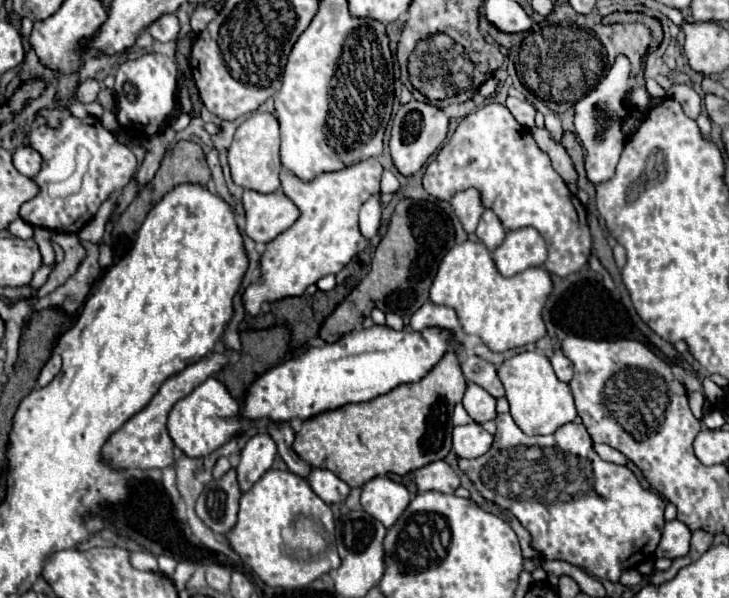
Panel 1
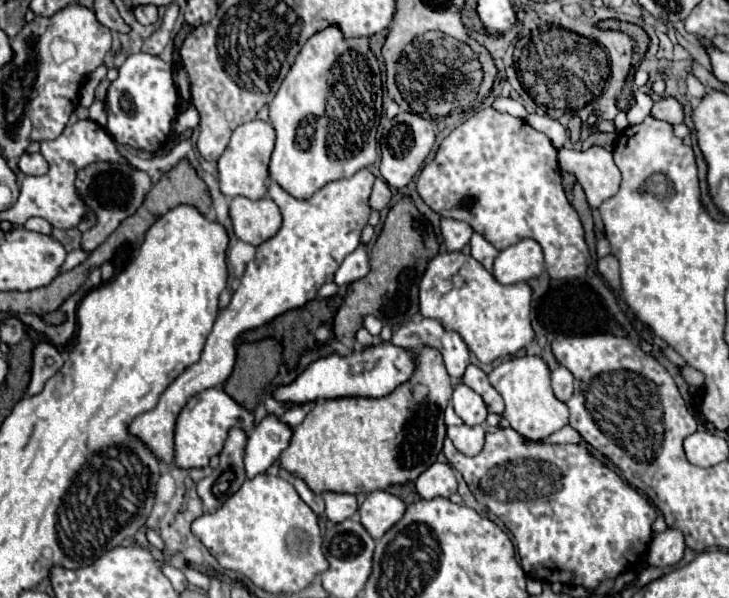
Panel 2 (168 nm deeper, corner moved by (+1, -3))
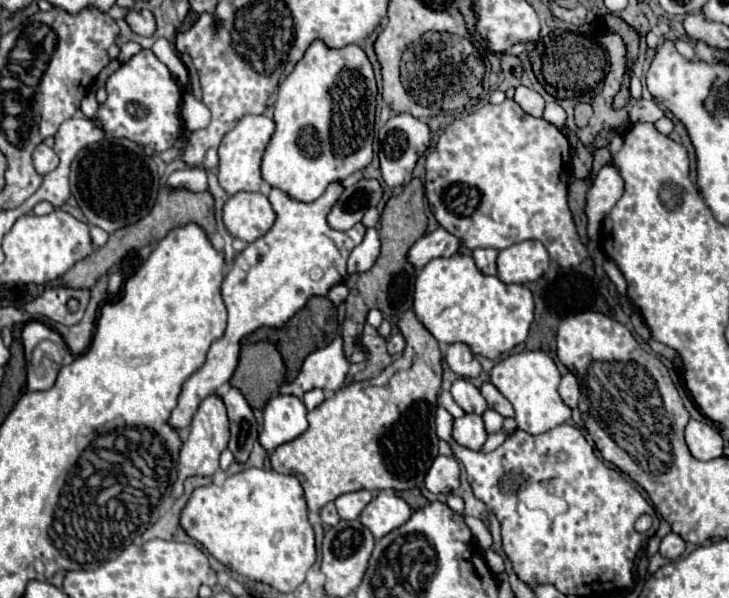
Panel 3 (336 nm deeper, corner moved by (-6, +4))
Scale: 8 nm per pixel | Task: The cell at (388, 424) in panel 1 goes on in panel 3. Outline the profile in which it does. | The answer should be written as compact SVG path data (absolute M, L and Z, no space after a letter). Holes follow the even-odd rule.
M412 310L404 312L396 322L400 334L406 340L402 358L384 368L376 378L352 382L340 388L332 398L308 414L308 430L292 442L278 446L270 452L272 470L278 474L296 476L304 488L306 504L310 512L320 512L324 504L334 502L338 496L356 490L410 490L424 482L428 468L438 456L438 436L434 426L434 410L438 406L438 392L442 384L442 352L434 336L424 328Z

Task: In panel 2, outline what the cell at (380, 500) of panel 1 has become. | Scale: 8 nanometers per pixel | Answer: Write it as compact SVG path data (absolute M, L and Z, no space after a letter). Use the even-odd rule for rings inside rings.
M371 491L359 507L361 523L373 539L381 539L405 513L405 503L389 491Z

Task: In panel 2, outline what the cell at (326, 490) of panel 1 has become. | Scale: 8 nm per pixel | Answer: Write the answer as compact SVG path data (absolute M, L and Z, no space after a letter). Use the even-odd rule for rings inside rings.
M327 491L327 493L323 493L323 499L325 499L325 515L333 523L341 523L341 521L353 517L357 511L355 495Z

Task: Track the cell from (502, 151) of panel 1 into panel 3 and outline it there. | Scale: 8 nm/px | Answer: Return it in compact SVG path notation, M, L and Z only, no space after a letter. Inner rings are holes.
M514 100L502 104L484 104L474 114L454 120L440 134L434 150L426 156L426 198L430 210L446 232L452 232L464 248L504 250L516 242L540 240L550 258L562 268L578 266L588 254L580 242L568 208L568 178L572 174L570 142L554 124L522 112Z

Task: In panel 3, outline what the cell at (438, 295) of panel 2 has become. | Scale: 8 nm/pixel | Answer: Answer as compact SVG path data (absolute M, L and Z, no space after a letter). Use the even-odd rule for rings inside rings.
M454 254L450 258L430 260L416 278L418 286L414 290L414 312L426 330L440 344L466 344L474 354L486 358L498 358L500 354L512 350L516 344L522 344L528 336L528 328L534 320L534 302L532 292L520 284L504 284L494 276L484 276L478 272L470 254Z

